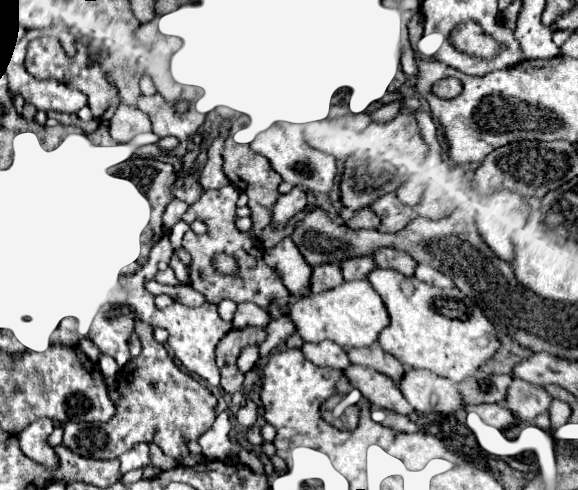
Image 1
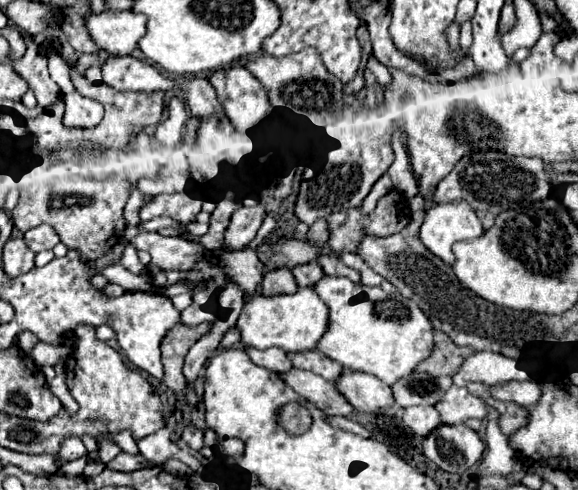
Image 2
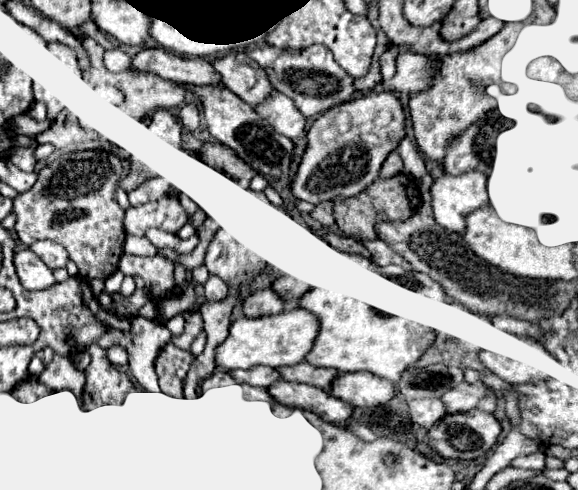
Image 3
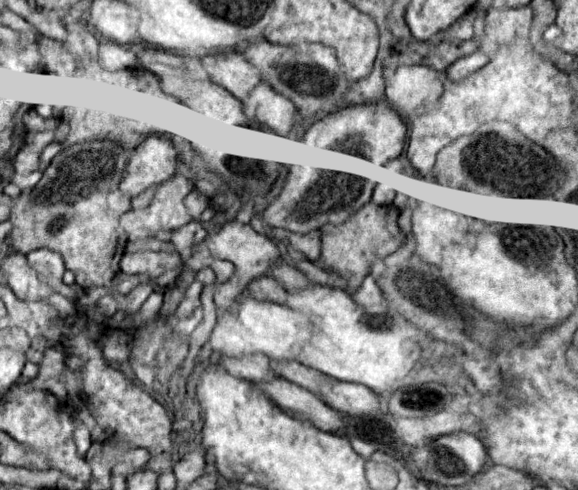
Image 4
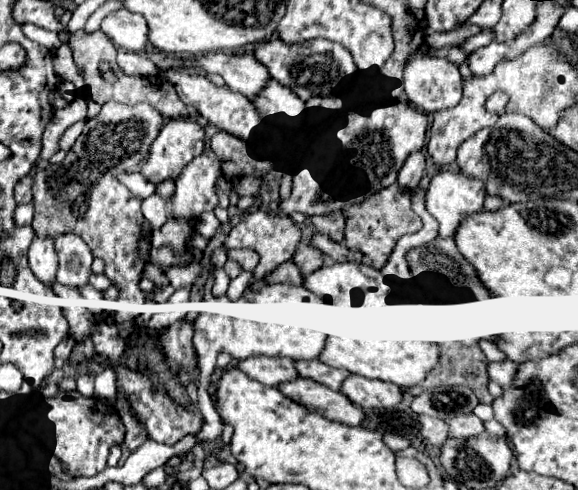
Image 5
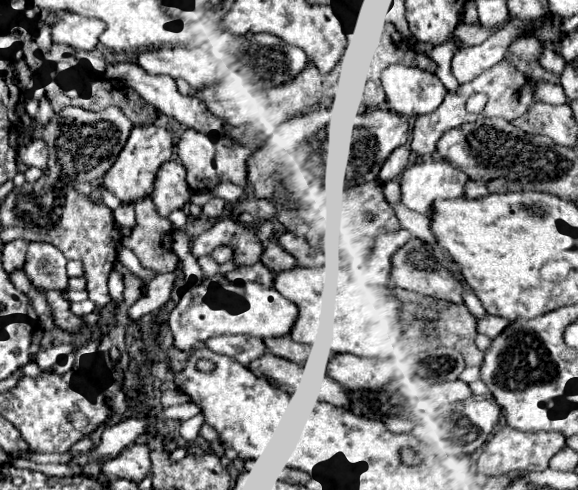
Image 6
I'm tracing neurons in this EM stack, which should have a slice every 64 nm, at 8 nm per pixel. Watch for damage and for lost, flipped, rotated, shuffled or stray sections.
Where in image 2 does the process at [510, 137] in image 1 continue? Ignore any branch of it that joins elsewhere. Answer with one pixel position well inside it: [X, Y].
[520, 111]

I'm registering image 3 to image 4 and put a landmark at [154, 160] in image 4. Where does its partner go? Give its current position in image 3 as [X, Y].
[164, 132]

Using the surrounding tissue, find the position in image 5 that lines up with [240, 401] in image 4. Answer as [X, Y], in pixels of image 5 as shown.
[269, 405]

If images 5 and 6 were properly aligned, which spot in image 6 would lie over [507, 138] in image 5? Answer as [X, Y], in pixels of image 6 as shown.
[489, 134]

